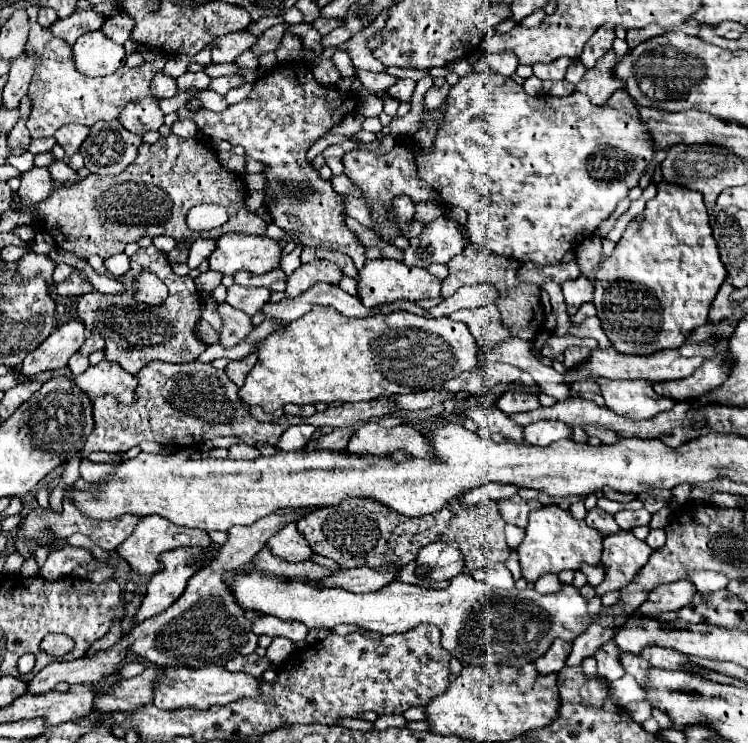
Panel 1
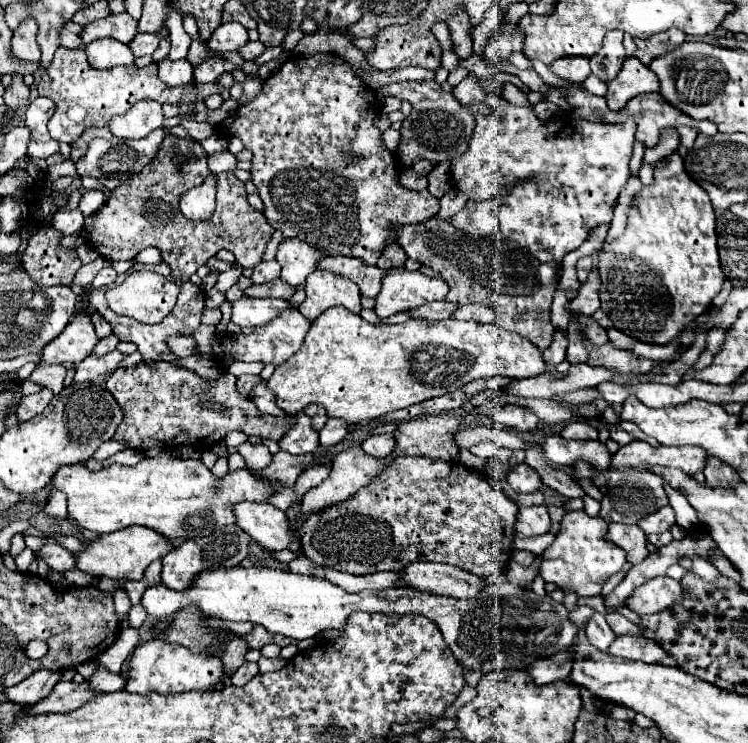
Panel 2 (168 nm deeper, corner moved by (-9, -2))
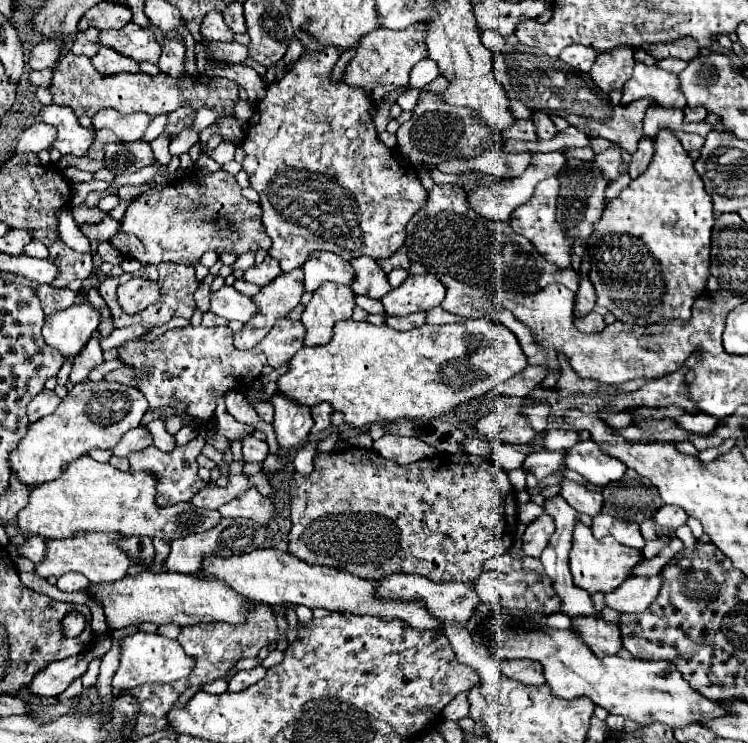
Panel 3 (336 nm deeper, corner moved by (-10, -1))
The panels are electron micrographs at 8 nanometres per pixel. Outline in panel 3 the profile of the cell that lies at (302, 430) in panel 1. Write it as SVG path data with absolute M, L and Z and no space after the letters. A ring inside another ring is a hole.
M276 392L272 396L274 404L274 430L276 430L276 440L282 448L302 448L308 442L308 434L312 428L312 416L310 408L300 406L296 402L290 402L286 396Z

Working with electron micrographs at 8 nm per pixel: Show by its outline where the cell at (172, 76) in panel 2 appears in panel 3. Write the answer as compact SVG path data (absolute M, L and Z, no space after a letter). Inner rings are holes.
M166 40L164 42L164 48L162 48L162 54L160 54L160 60L158 60L158 66L164 74L172 76L172 78L178 78L182 74L186 74L184 70L184 44L178 42L178 40Z

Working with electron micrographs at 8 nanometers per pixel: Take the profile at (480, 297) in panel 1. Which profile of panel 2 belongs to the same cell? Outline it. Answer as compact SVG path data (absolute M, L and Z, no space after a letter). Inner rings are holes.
M435 301L435 303L427 303L423 307L417 307L415 311L409 311L411 319L427 319L427 321L441 321L445 317L449 317L455 311L455 303L447 303L447 301Z

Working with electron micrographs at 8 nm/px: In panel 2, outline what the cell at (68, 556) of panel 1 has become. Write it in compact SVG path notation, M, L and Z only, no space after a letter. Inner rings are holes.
M47 543L47 545L41 545L37 551L35 551L35 557L43 559L53 571L67 571L67 569L73 569L73 553L69 553L67 549L55 545L55 543Z

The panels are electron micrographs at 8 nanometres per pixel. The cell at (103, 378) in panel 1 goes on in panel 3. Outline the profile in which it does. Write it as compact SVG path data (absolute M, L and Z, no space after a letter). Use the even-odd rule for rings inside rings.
M96 334L90 338L90 342L86 344L86 348L74 358L72 362L72 372L70 372L70 382L78 384L82 380L86 380L86 376L92 372L92 368L100 366L104 362L102 358L102 348L96 340Z

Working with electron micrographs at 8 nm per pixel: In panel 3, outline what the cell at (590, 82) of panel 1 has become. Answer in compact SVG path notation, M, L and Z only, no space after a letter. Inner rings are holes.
M636 62L632 78L622 88L622 104L630 104L638 98L654 98L668 108L684 108L686 98L678 88L678 76L658 66L646 66Z

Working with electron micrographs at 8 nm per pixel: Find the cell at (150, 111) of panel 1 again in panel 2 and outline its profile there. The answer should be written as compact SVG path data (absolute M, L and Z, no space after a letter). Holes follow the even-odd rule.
M153 101L135 103L125 115L117 115L109 121L111 133L119 139L143 139L159 127L163 127L161 103Z

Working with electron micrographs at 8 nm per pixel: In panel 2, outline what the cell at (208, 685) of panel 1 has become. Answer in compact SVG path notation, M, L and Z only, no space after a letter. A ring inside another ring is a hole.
M151 639L145 643L139 643L129 659L129 671L127 671L127 683L125 691L129 693L161 693L161 695L173 695L173 693L185 693L185 691L207 691L219 685L223 679L223 665L217 657L205 655L205 653L189 653L185 647L177 643L165 643L165 639Z

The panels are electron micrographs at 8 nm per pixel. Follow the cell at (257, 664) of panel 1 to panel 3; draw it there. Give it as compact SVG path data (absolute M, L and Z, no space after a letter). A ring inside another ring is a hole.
M256 666L256 668L252 668L252 670L240 670L240 672L236 672L236 674L232 676L232 680L228 682L228 690L230 690L230 692L240 692L240 690L244 690L244 688L256 684L258 680L262 680L264 674L266 674L266 670L264 670L262 666Z

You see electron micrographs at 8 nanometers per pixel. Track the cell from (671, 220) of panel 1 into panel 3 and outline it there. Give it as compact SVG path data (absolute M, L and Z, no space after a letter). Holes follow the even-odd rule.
M660 130L654 144L656 154L646 172L606 204L602 220L594 226L594 234L588 240L592 264L590 282L596 288L596 304L606 306L616 320L636 326L652 326L662 320L690 320L692 306L706 292L706 282L710 278L710 236L714 226L712 198L694 170L694 160L670 130Z

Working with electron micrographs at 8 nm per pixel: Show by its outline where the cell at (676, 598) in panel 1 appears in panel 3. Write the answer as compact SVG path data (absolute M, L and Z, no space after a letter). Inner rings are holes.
M632 576L618 590L604 596L606 606L618 612L642 612L658 596L662 588L662 576Z

